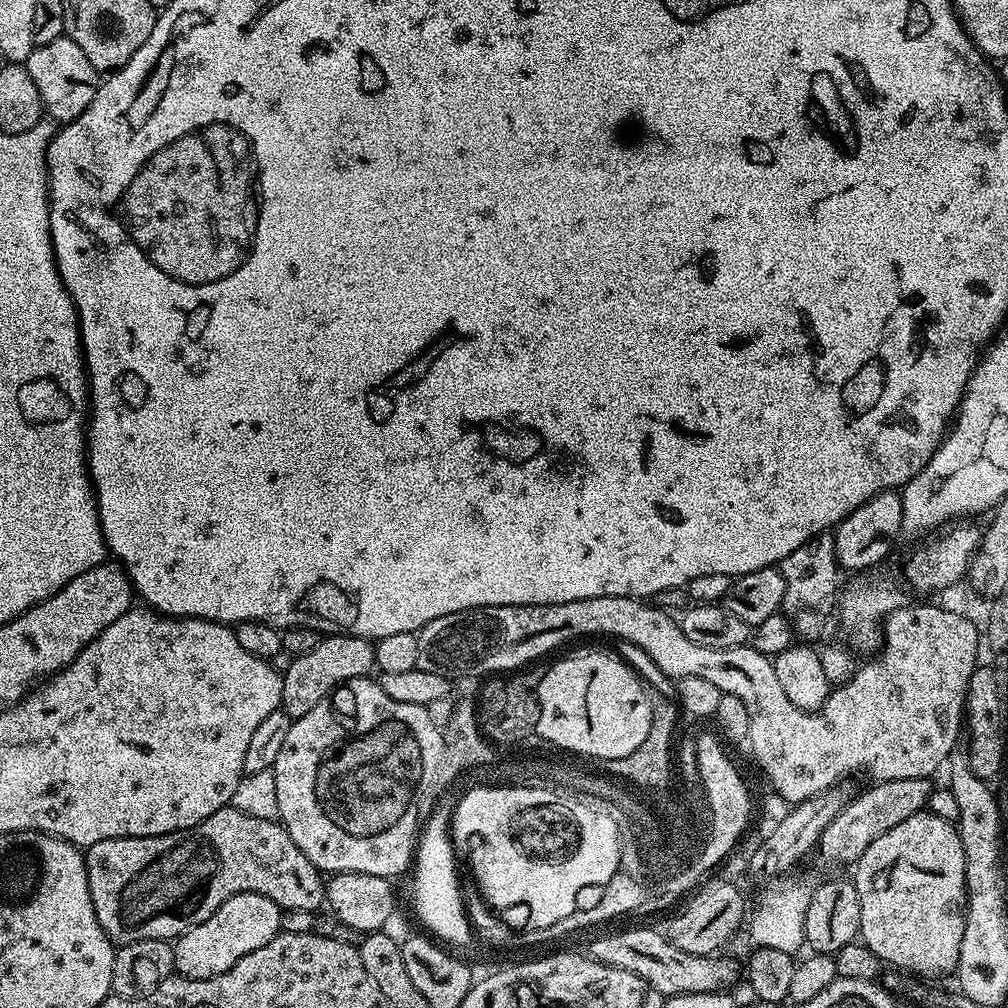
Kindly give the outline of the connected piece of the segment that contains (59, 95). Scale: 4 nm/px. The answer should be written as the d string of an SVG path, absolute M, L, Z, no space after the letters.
M67 34L54 38L54 42L36 45L28 55L26 67L30 78L34 78L34 86L38 86L45 113L56 122L78 118L82 110L86 110L86 106L94 102L94 94L102 83L101 73L90 66L90 58L82 54L78 42L74 42Z

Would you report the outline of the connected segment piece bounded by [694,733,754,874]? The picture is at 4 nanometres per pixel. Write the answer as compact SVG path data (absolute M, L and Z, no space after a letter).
M699 733L696 737L694 751L697 753L697 764L699 772L705 784L705 789L709 793L714 804L714 810L718 812L718 832L712 836L712 844L704 852L702 860L698 862L698 874L708 874L717 869L728 857L735 845L749 829L754 812L754 802L750 800L750 794L741 774L734 766L733 762L724 752L725 745L712 734Z

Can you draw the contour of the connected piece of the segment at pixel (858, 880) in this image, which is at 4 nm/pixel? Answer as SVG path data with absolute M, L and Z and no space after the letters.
M925 810L906 818L906 822L898 822L894 830L886 830L886 834L874 838L854 865L854 883L860 899L859 939L881 962L893 969L908 974L951 973L962 946L964 910L968 902L965 870L960 833L953 821L943 820Z

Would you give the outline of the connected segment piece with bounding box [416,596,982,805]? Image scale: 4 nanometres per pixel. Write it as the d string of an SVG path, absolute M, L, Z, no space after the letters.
M599 596L589 600L575 600L574 602L562 602L561 604L515 604L514 606L482 606L481 608L467 608L454 614L442 614L442 618L434 618L434 622L425 624L420 629L416 641L418 642L418 670L426 670L426 674L442 674L449 678L456 676L480 676L487 677L489 674L508 674L513 670L520 670L523 664L528 664L531 660L536 660L539 656L544 656L547 652L555 650L559 644L564 644L567 640L576 640L579 636L616 636L617 641L633 643L640 647L653 659L654 665L658 666L664 675L669 676L674 681L682 678L707 678L722 694L734 694L734 698L742 698L746 702L746 711L750 713L750 730L748 731L747 743L752 744L752 752L756 755L756 760L760 763L762 771L768 775L771 787L778 794L787 800L789 805L802 802L806 798L814 798L819 792L826 792L829 788L837 787L841 783L843 776L852 776L855 772L869 772L876 776L877 781L893 780L894 778L922 778L923 776L935 777L935 772L940 767L945 767L946 761L951 757L957 747L956 735L961 735L962 721L964 715L964 698L968 695L968 683L978 667L976 660L980 656L980 644L982 648L982 632L976 629L976 624L968 616L963 616L960 612L951 612L948 608L939 608L936 604L912 604L895 608L886 617L882 625L882 643L869 664L861 663L856 669L856 673L850 678L850 682L833 687L828 693L828 700L824 704L822 711L804 712L790 698L786 698L786 690L782 690L782 685L778 682L778 674L774 674L774 666L769 657L764 656L753 646L743 648L711 648L710 646L698 646L698 642L690 642L686 634L682 634L679 619L675 615L653 608L651 603L640 598L631 596Z

